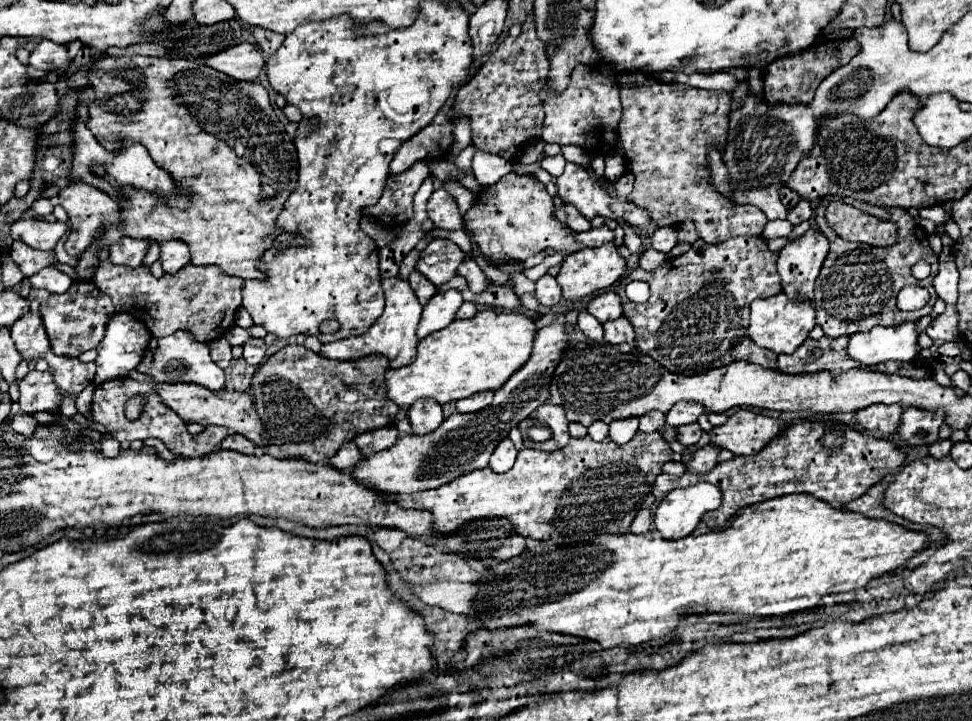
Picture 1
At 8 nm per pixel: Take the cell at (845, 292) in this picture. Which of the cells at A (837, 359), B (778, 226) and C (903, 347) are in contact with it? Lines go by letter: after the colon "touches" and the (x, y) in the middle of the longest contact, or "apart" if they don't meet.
A: touches (836, 337)
B: apart
C: touches (883, 325)

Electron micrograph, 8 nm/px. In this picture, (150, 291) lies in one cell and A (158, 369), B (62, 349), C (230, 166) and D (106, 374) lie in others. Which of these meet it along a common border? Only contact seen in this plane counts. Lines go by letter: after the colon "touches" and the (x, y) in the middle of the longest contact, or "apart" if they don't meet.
A: touches (186, 331)
B: touches (105, 294)
C: touches (219, 268)
D: touches (131, 313)

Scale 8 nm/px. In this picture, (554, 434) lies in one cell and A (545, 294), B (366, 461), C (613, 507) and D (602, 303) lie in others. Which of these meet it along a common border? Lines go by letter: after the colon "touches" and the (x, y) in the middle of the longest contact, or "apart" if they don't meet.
A: apart
B: touches (532, 412)
C: touches (547, 451)
D: apart

